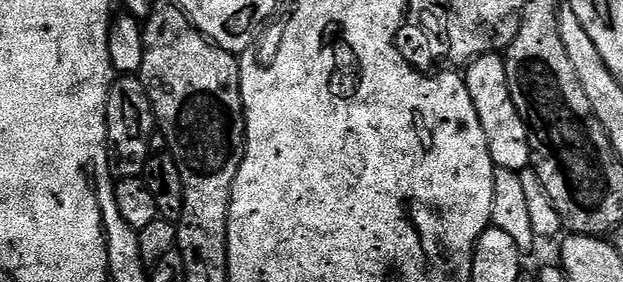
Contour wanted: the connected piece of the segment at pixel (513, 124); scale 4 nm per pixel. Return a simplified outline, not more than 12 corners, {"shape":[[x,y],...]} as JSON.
{"shape":[[503,55],[463,69],[492,163],[520,172],[532,138],[510,98]]}

